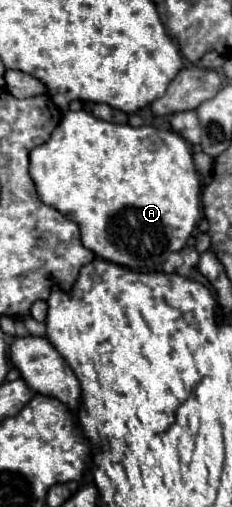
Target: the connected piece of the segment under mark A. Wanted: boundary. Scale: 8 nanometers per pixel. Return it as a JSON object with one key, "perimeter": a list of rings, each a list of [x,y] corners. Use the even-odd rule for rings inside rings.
{"perimeter":[[[68,111],[52,137],[30,151],[30,177],[38,197],[80,227],[82,245],[98,257],[132,271],[156,273],[170,253],[180,251],[202,217],[200,179],[186,139],[156,127],[108,123],[88,111]]]}

